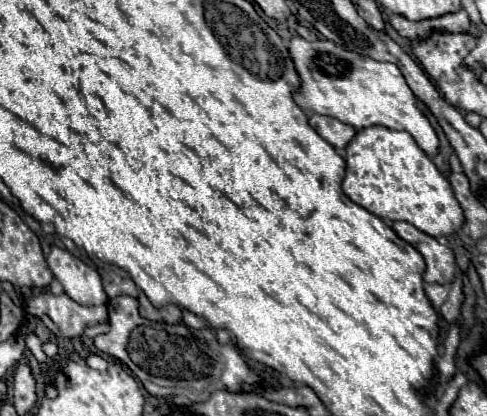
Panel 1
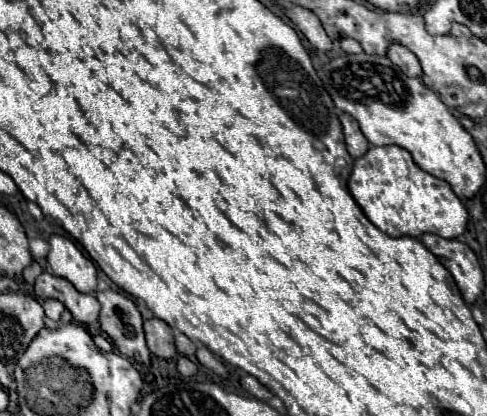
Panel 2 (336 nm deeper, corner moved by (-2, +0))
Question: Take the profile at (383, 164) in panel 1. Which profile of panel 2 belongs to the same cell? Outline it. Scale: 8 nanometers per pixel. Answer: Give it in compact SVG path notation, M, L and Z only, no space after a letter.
M372 146L362 158L356 158L348 178L348 192L368 220L388 236L420 238L430 232L456 238L468 222L468 212L450 184L418 168L412 154L400 146Z

